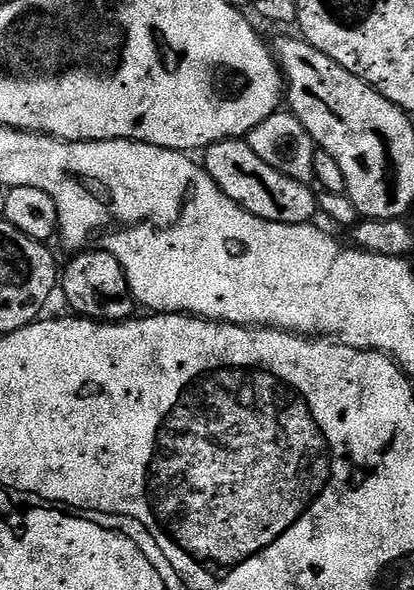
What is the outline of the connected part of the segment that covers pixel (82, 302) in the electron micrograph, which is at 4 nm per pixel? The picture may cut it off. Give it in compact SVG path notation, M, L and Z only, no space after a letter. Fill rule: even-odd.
M88 249L72 254L70 258L67 268L61 271L61 295L63 291L76 316L104 323L122 323L136 314L137 304L131 295L125 269L121 269L121 261L117 261L113 253Z

